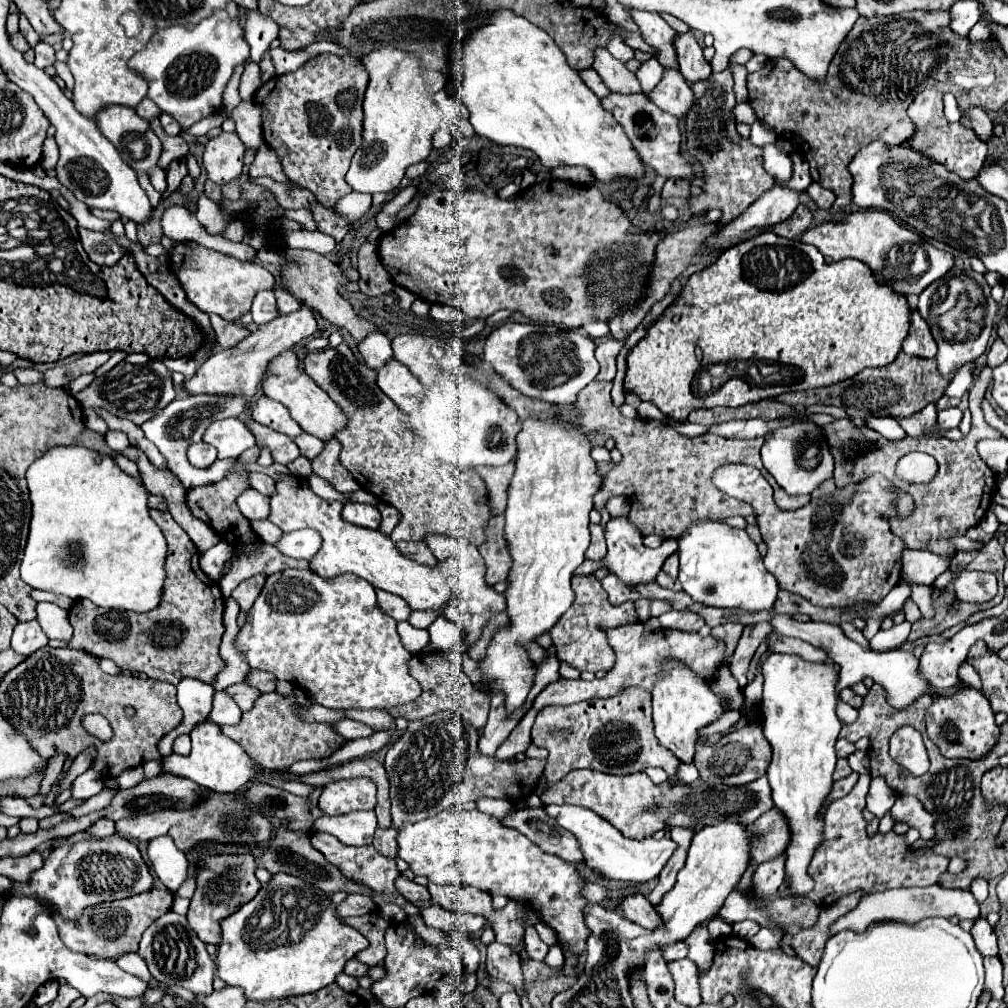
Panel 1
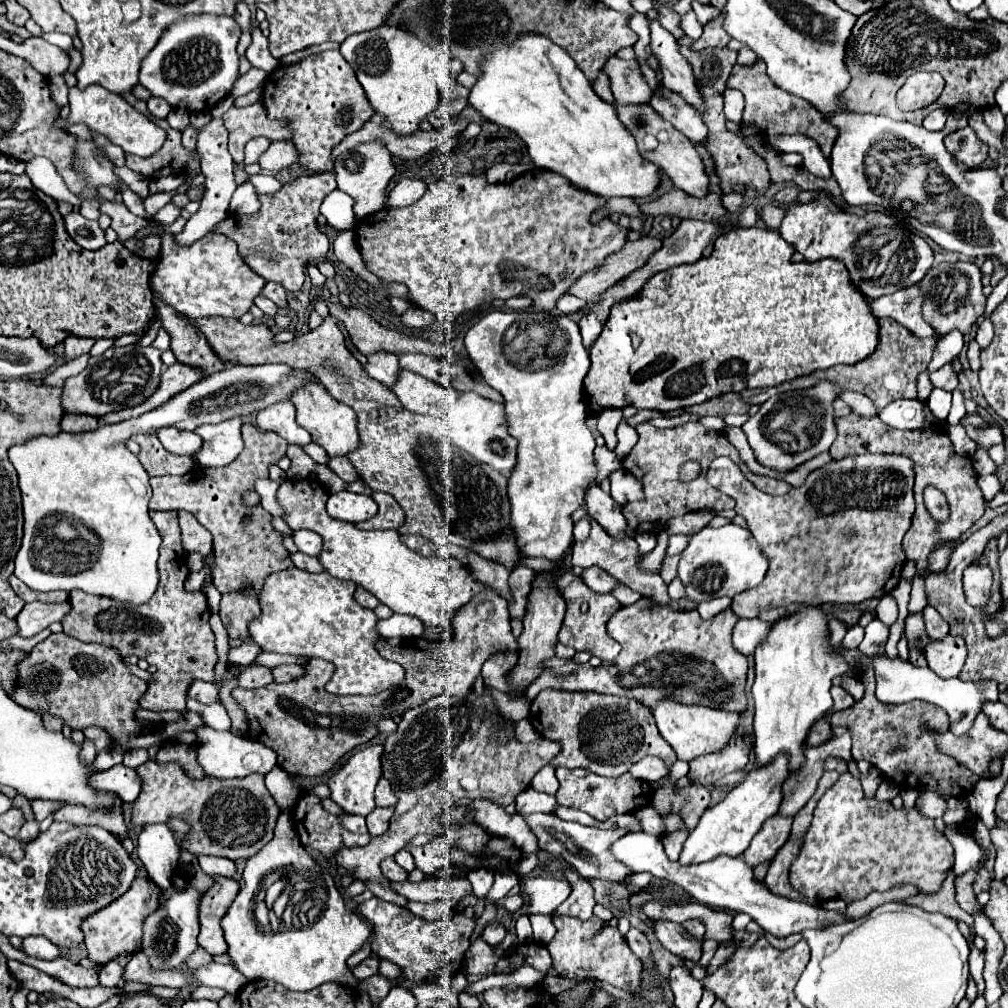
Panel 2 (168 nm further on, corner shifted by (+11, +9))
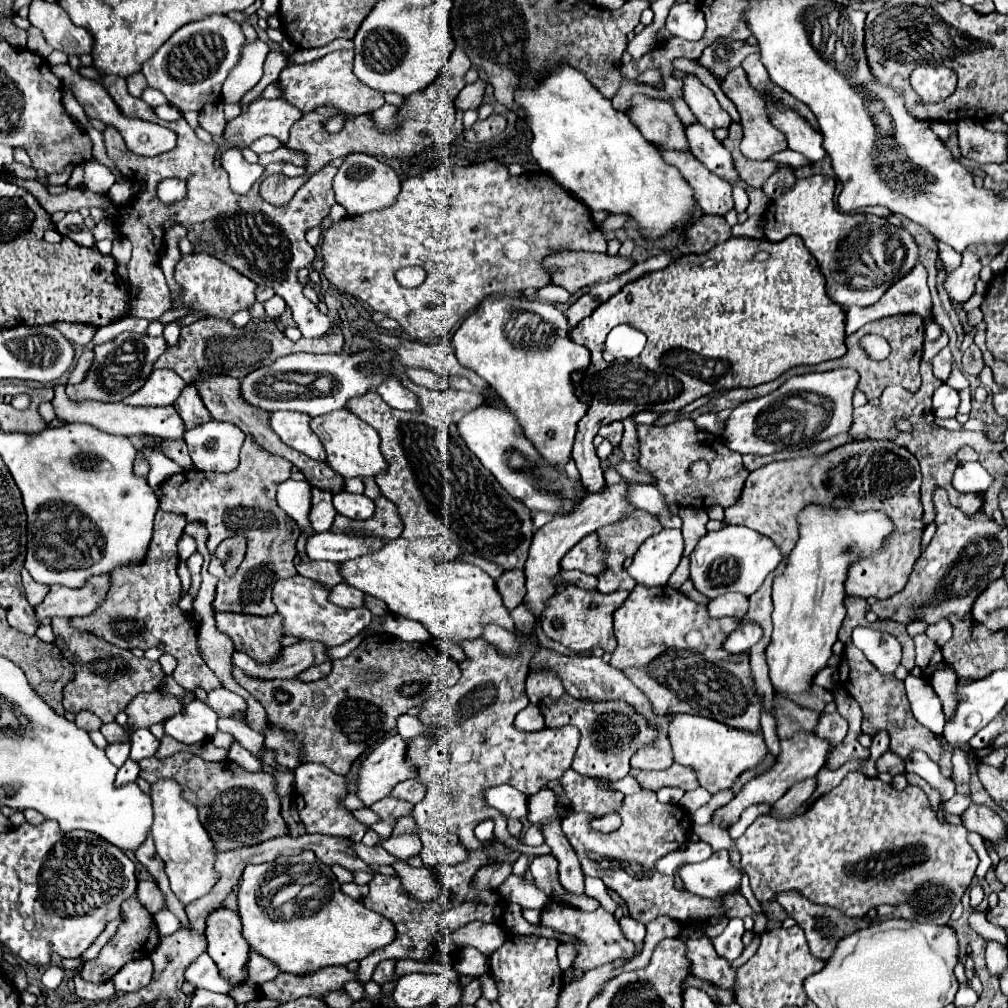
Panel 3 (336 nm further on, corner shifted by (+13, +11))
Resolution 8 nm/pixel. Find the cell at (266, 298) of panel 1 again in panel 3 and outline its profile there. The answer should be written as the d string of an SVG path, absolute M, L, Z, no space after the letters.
M273 296L271 300L265 302L265 316L269 320L277 320L283 312L285 312L285 300L281 300L281 296Z

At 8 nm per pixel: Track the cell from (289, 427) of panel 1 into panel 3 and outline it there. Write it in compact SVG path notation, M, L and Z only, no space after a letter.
M273 412L271 414L271 428L285 440L287 446L295 448L297 452L317 460L325 462L327 454L325 448L315 432L311 432L311 416L301 412Z

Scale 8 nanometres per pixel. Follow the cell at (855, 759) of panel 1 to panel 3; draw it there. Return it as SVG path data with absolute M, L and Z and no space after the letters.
M821 712L821 720L817 724L817 734L831 740L831 744L841 744L841 740L845 738L847 734L847 720L839 714L839 712L833 712L833 714L827 714L827 712Z

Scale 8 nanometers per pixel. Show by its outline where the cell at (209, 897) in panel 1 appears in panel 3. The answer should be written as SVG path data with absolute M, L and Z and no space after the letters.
M219 908L215 912L209 914L207 918L207 930L205 930L205 936L207 936L207 954L215 960L217 968L221 974L225 974L225 978L229 980L229 984L233 986L239 986L247 980L247 962L249 962L249 942L241 936L241 918L239 914L235 914L233 910L227 910L227 908Z

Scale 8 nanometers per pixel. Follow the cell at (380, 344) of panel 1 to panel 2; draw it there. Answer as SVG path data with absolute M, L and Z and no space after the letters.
M379 350L379 354L369 354L367 356L367 364L365 364L365 372L379 380L385 386L391 386L395 382L395 376L399 372L399 360L395 358L395 354L383 354Z

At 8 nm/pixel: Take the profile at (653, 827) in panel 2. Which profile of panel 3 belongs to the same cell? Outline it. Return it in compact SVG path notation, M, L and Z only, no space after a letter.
M639 790L637 794L623 798L617 814L623 818L623 824L611 834L589 828L593 816L589 816L587 812L571 812L563 818L563 832L579 856L585 876L599 876L607 884L607 888L617 892L627 902L631 918L645 924L653 922L659 916L669 916L681 924L705 924L711 918L725 916L725 910L721 906L723 898L709 900L687 890L677 890L673 884L673 876L659 874L655 868L659 858L679 850L687 842L689 824L687 814L681 806L661 804L655 792Z

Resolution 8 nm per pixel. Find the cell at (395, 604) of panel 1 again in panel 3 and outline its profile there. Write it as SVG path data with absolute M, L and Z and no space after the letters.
M343 582L329 590L329 602L341 608L359 608L363 606L363 592L357 592L357 588L349 588L349 584Z

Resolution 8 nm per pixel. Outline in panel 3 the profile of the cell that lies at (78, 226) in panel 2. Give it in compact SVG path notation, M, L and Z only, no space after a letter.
M69 212L61 222L55 224L55 228L61 236L69 236L79 246L89 246L89 248L95 246L93 232L85 226L83 216L79 212Z

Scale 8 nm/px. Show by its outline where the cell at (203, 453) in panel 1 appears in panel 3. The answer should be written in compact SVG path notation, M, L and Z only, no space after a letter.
M59 384L55 386L55 398L51 400L53 410L55 410L55 418L73 424L73 422L83 422L83 424L91 424L103 432L109 434L119 434L119 436L159 436L165 440L179 440L183 438L185 426L181 416L177 414L177 410L173 406L163 406L163 408L149 408L149 406L127 406L123 402L75 402L65 394L65 388Z

